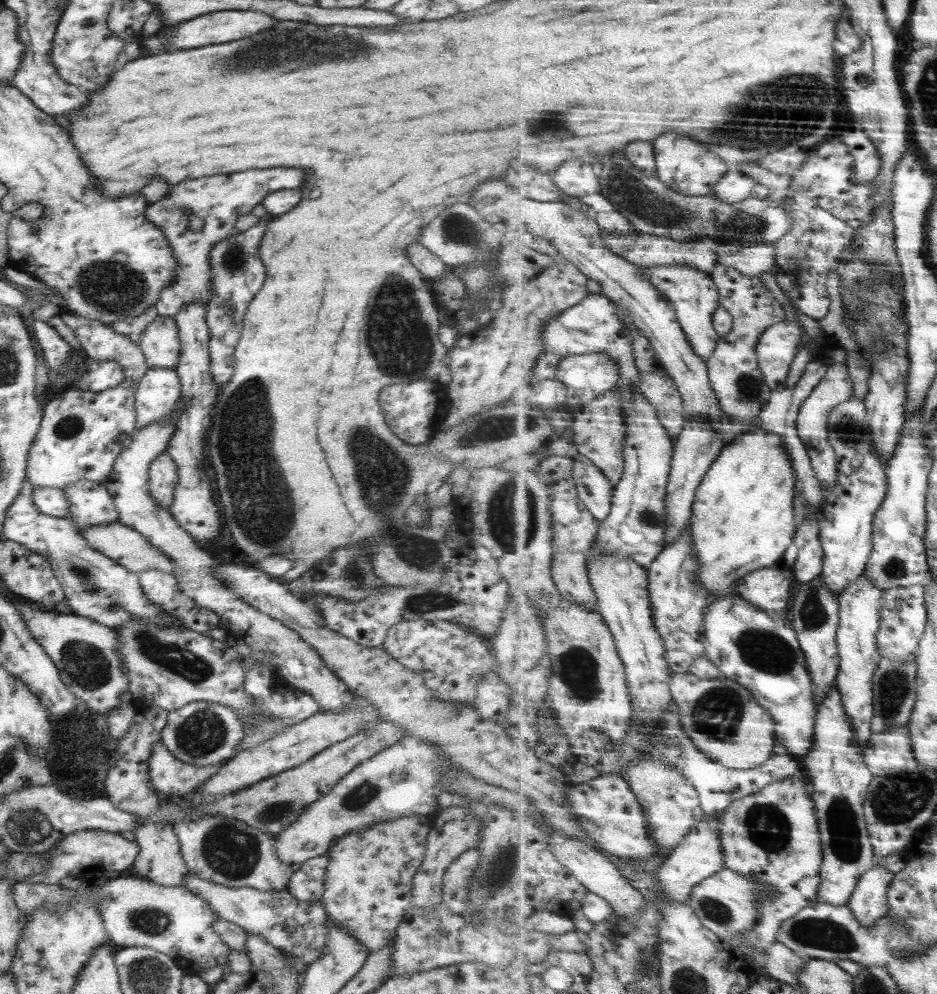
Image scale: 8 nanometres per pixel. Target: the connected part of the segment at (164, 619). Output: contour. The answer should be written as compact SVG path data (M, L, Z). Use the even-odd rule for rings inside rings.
M24 479L19 495L8 507L2 539L17 542L49 560L50 568L64 591L70 613L94 619L98 624L115 630L133 618L143 618L149 624L184 628L180 620L174 620L164 609L144 596L136 573L94 550L79 534L72 520L42 514L34 504L32 490L33 487Z

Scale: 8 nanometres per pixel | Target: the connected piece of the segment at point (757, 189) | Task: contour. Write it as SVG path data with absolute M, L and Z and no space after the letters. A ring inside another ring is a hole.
M736 169L726 174L725 178L716 186L713 194L710 195L725 200L728 204L738 204L740 201L756 197L761 199L770 198L772 192L774 192L772 188L759 184L752 176Z

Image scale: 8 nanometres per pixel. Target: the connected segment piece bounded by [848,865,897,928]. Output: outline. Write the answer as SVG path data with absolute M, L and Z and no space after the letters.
M875 865L873 870L862 876L848 905L864 928L872 928L889 914L889 888L896 875L896 872Z

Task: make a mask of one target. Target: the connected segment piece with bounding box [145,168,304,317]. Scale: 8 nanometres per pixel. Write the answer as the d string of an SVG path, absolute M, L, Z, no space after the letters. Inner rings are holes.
M268 168L268 170L250 170L250 172L234 172L222 176L204 176L196 180L184 180L170 188L170 194L162 200L148 204L145 210L146 219L160 227L166 236L166 242L176 257L176 271L174 283L166 287L155 304L159 315L173 317L184 308L188 302L195 300L209 300L214 292L210 284L210 251L220 241L236 235L236 221L240 216L248 215L254 207L261 204L263 198L271 192L282 189L301 188L304 174L296 168ZM195 215L204 220L201 232L189 230L189 216Z

